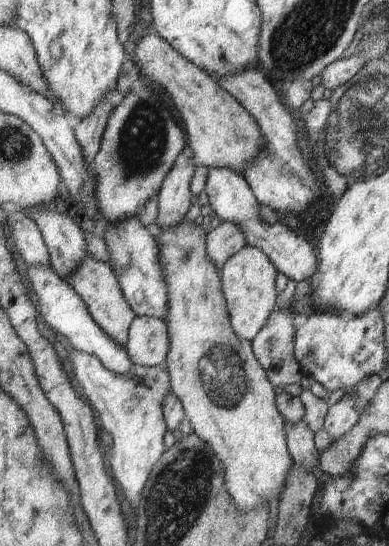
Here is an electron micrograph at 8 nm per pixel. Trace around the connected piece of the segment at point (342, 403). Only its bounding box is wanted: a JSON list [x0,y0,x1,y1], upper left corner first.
[323,397,358,440]

